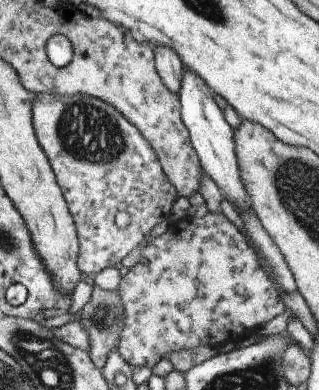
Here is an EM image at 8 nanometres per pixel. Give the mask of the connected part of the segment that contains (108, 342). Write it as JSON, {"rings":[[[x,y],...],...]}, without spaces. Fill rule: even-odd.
{"rings":[[[92,286],[92,294],[88,302],[78,311],[78,322],[88,334],[88,356],[96,368],[101,369],[112,350],[118,348],[118,334],[122,330],[122,302],[116,290],[104,290],[100,286]]]}

